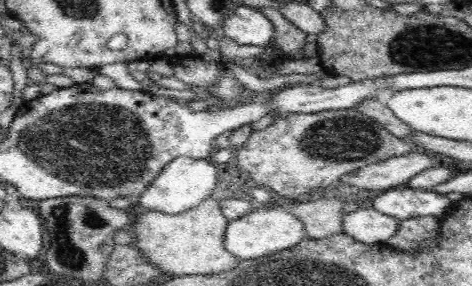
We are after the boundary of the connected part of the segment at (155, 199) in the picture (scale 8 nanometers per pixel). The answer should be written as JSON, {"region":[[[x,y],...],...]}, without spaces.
{"region":[[[181,156],[169,161],[165,169],[149,183],[137,201],[145,211],[151,210],[177,215],[201,205],[201,201],[205,201],[211,196],[218,183],[217,168],[210,158],[193,159]]]}

